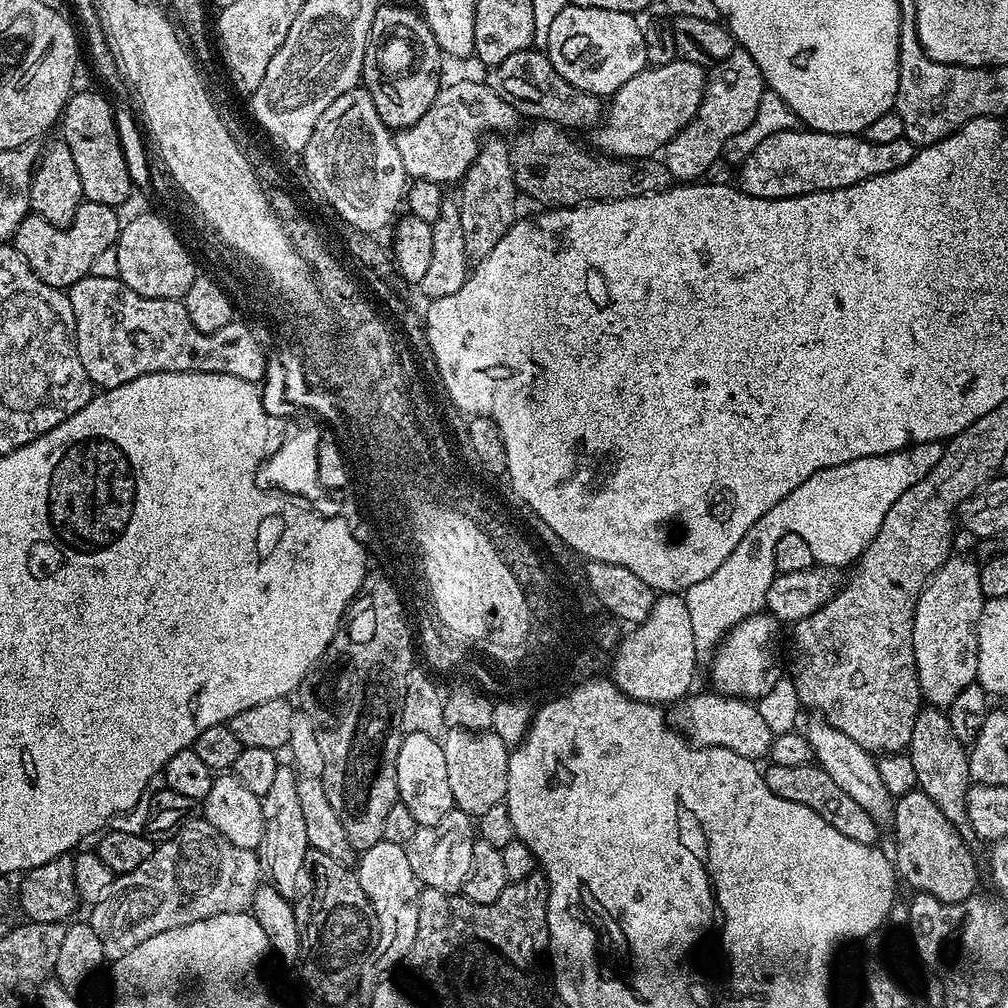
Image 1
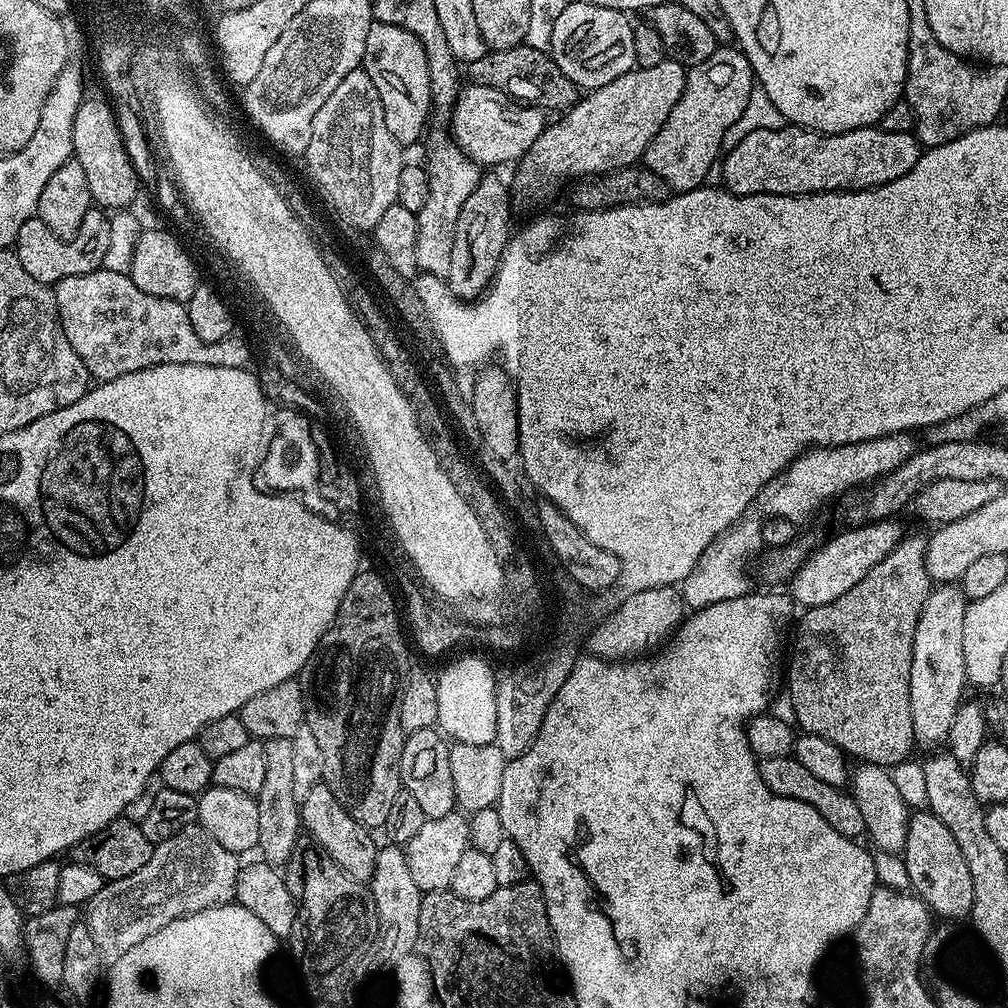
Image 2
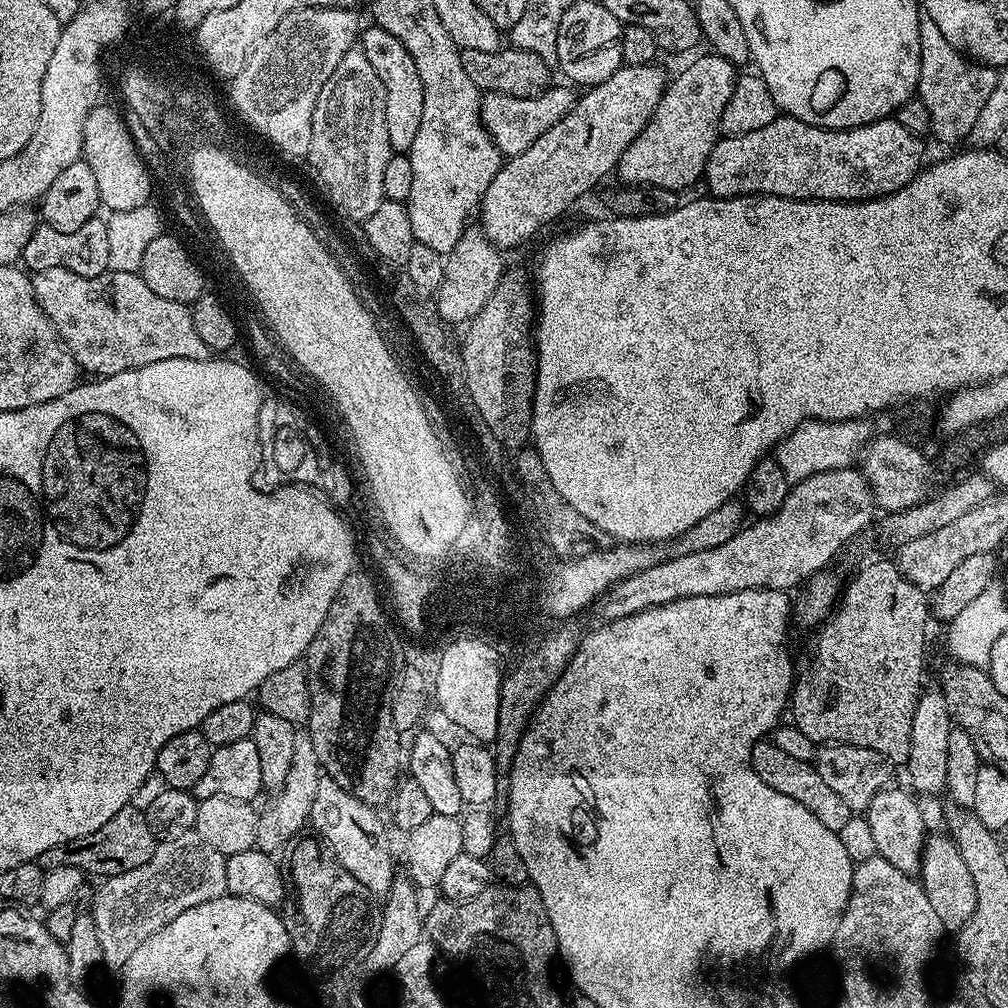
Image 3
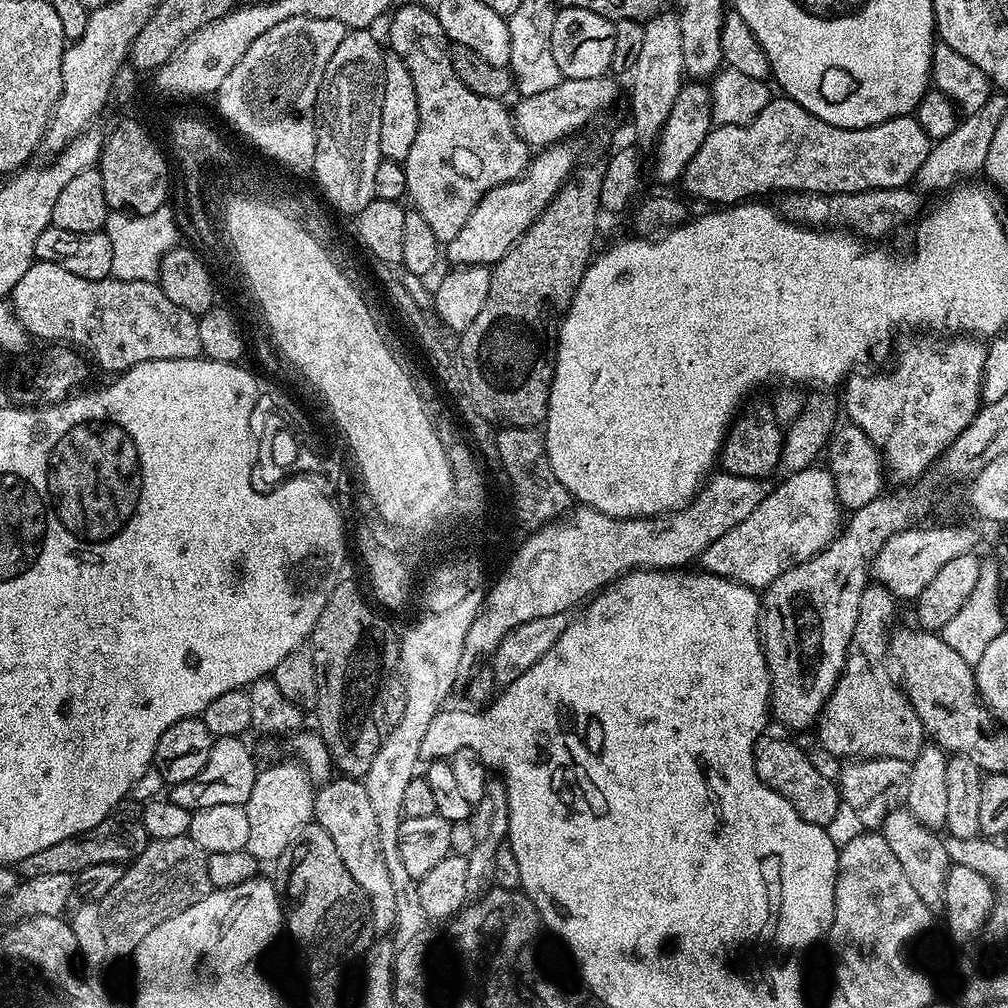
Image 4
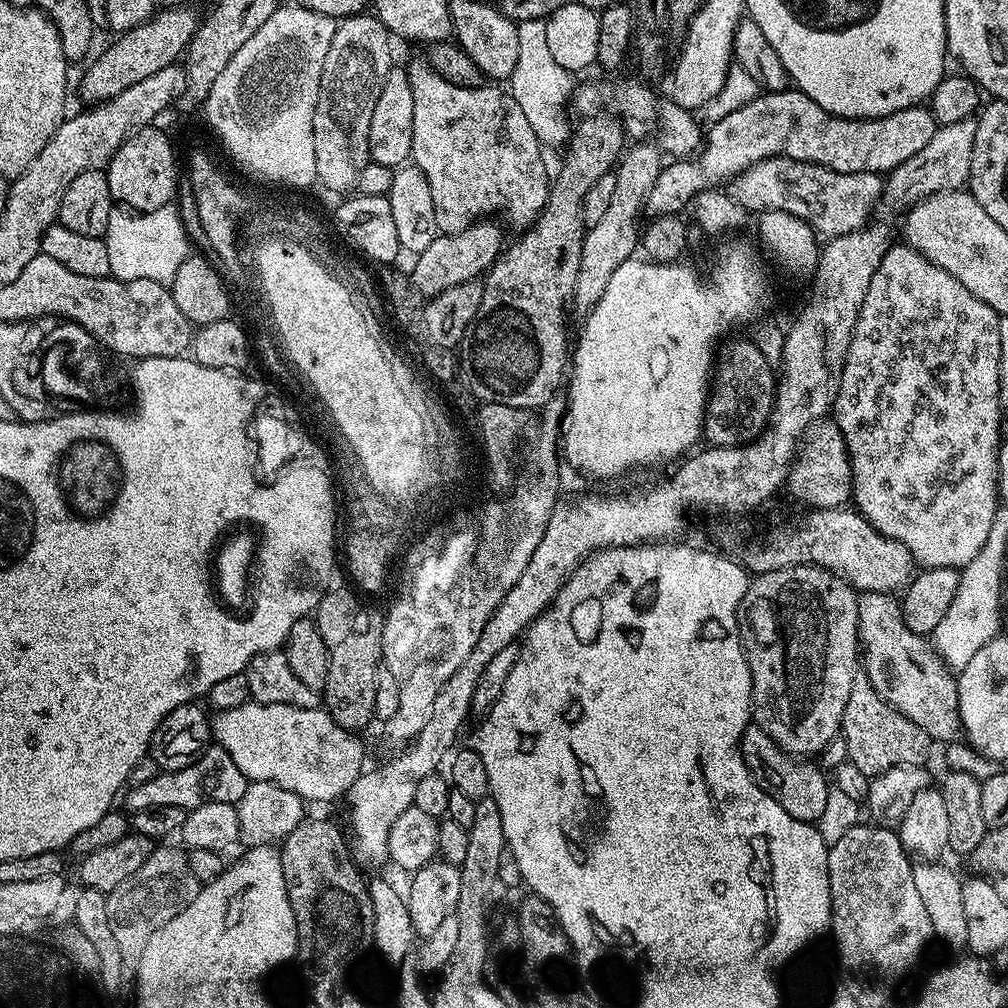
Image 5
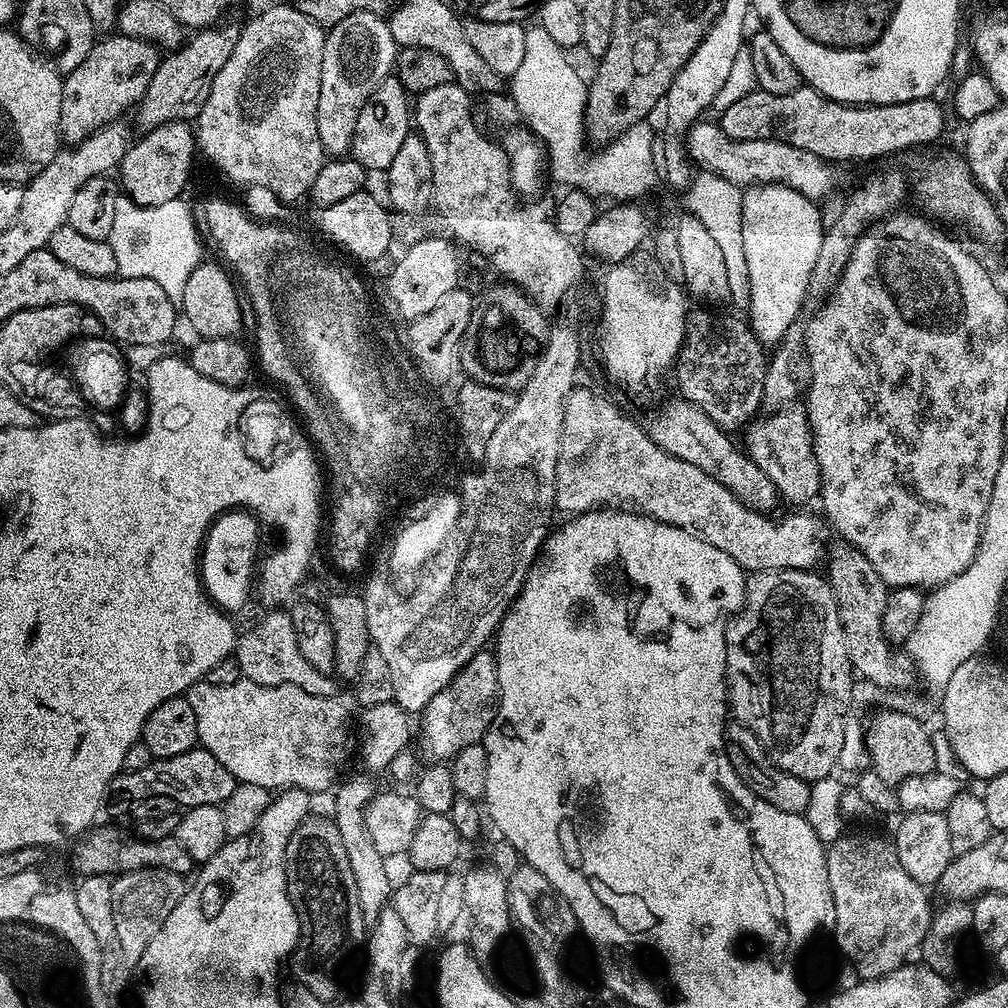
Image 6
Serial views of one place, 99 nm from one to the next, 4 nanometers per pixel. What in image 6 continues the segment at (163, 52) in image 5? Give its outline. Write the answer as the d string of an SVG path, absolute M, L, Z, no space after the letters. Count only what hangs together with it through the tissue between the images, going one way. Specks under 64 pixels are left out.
M113 34L97 39L96 45L86 54L86 62L78 70L63 77L60 135L65 145L81 144L102 126L121 119L124 111L135 109L150 86L150 78L158 70L162 59L161 49L155 44L133 36Z

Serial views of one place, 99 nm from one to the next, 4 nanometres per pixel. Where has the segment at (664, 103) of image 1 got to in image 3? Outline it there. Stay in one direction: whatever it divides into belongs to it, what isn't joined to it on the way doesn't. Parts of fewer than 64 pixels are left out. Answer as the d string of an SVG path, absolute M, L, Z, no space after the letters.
M656 62L646 66L624 64L610 78L606 78L606 82L589 87L585 91L588 93L577 99L570 114L554 122L554 126L550 126L550 130L546 130L546 134L542 134L542 138L534 142L534 146L526 146L522 154L505 159L501 163L498 174L494 182L490 182L478 209L478 224L488 241L501 250L516 248L519 244L526 243L539 228L554 223L575 200L582 199L599 180L615 173L616 163L622 158L626 146L630 146L630 142L638 138L646 122L650 122L665 88L670 83L670 76L658 65Z

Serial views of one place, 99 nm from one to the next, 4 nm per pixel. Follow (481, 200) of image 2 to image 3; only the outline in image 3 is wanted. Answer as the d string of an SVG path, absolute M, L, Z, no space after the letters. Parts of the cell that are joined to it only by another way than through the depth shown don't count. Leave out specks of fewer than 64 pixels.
M472 226L465 230L462 238L458 238L458 246L447 253L440 289L434 293L441 321L449 320L452 324L467 325L469 320L480 313L482 306L490 302L490 294L494 294L498 282L506 275L504 260L500 256L503 256L501 249L488 241L479 227Z

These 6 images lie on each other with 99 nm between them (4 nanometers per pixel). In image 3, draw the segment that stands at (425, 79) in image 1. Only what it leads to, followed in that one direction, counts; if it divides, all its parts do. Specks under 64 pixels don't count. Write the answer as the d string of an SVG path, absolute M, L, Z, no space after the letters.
M365 27L358 44L366 58L370 58L370 66L378 70L382 86L386 86L386 134L390 134L392 151L407 154L414 146L418 126L422 126L422 78L418 78L418 66L414 66L414 58L410 58L406 46L402 46L394 34L386 34L381 28Z

